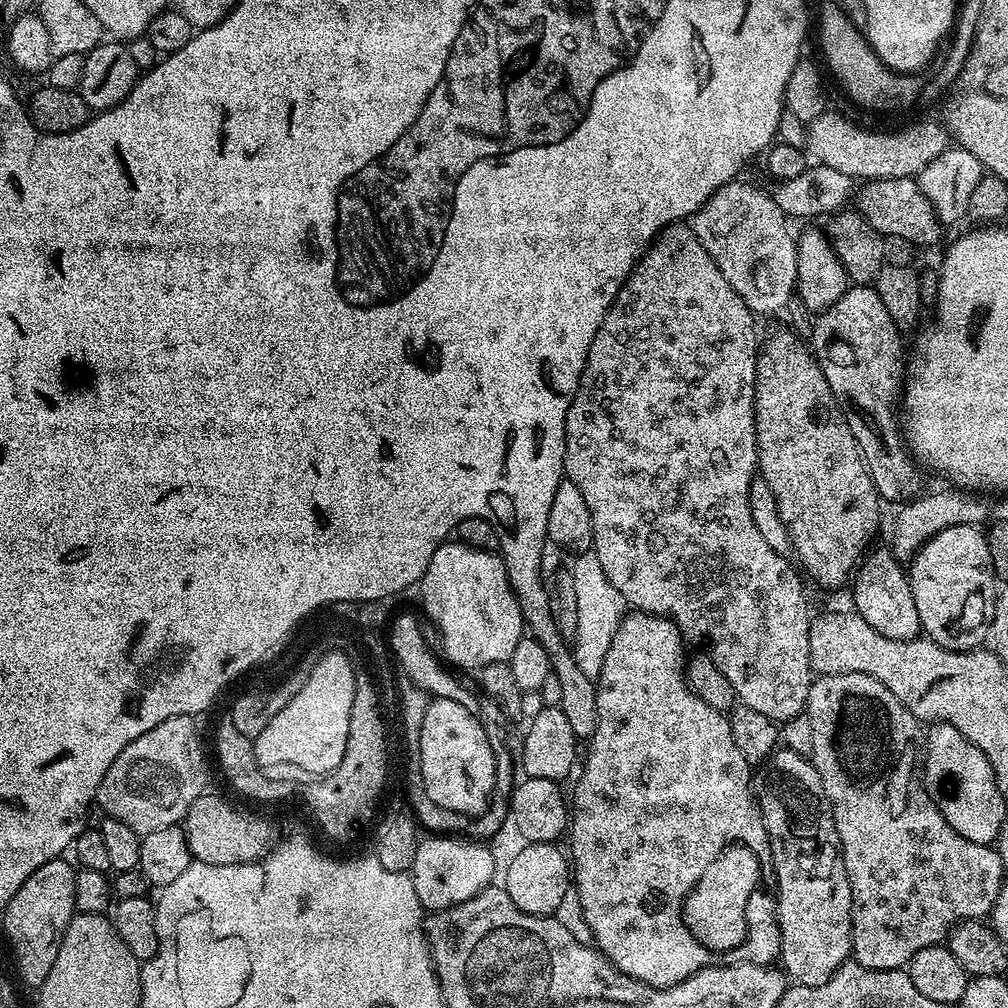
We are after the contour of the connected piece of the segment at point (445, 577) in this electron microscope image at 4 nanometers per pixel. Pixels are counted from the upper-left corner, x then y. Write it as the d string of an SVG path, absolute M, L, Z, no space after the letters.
M445 542L434 550L430 566L420 580L421 596L419 603L424 604L424 612L436 623L440 631L440 644L444 647L443 659L449 665L478 670L487 664L503 664L514 654L514 646L526 635L524 615L518 598L510 586L508 571L503 556L487 548L476 548L463 542Z

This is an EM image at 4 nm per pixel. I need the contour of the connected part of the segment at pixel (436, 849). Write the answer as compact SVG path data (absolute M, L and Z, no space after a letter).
M432 834L419 841L410 875L420 907L429 913L435 914L443 908L453 908L456 904L466 902L493 883L492 875L496 872L496 860L492 857L491 850L483 848L483 843L473 842L468 838L460 839L464 838Z

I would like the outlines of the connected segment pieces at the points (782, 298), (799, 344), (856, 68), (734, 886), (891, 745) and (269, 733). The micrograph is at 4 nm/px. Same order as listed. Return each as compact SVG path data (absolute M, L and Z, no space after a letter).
M740 183L718 189L691 217L690 226L696 231L698 242L706 246L706 254L722 270L722 278L734 286L753 314L780 314L796 291L798 274L796 240L788 233L790 220L767 191Z
M792 330L786 332L776 332L768 341L763 341L756 358L756 441L758 442L758 465L759 475L774 490L774 498L778 502L778 512L782 514L782 522L792 539L792 552L800 558L804 566L803 571L813 576L824 588L840 588L853 579L858 565L863 561L869 551L872 539L876 536L876 531L880 528L880 507L882 501L880 495L876 493L874 482L870 478L870 470L860 453L858 442L854 442L854 434L850 434L850 426L846 422L844 412L840 404L836 401L836 396L830 390L830 382L826 382L826 374L822 374L820 364L812 355L812 349L801 337Z
M835 6L824 8L820 12L820 48L824 51L824 60L832 71L832 76L848 91L848 96L860 108L869 108L872 112L892 112L895 108L912 106L912 92L916 92L916 81L919 75L895 72L893 68L887 68L878 58L878 54L872 48L867 35L859 27L856 27L847 13Z
M629 611L625 615L624 621L618 626L614 634L614 642L610 650L606 652L606 662L602 662L602 670L598 677L598 726L594 730L591 740L587 741L588 757L583 757L584 773L580 776L580 781L576 784L572 796L570 792L570 836L572 834L572 852L570 851L570 864L574 869L574 890L580 895L582 908L586 910L586 922L590 922L592 940L600 955L604 956L617 968L630 978L646 982L655 988L669 988L686 978L690 978L698 970L703 968L713 968L719 964L772 964L780 955L780 923L776 920L776 875L772 873L772 851L770 842L766 834L766 826L762 822L760 808L756 805L756 793L754 791L754 768L747 758L743 756L742 750L735 745L734 734L731 733L731 722L729 717L723 712L714 710L714 706L706 706L702 698L694 692L688 684L686 675L686 641L680 628L669 620L666 616L655 616L652 612Z
M861 672L854 674L830 674L829 676L817 675L810 686L808 706L806 714L814 729L814 746L812 747L811 762L818 770L818 778L822 778L822 786L826 790L826 798L832 807L834 826L838 830L840 839L840 852L844 855L846 874L850 878L850 890L852 891L852 956L867 968L899 968L903 969L926 946L934 946L941 943L952 931L955 924L961 924L963 920L979 920L987 917L992 911L994 902L998 898L1000 888L1006 882L1006 866L1002 862L1000 853L995 847L970 842L942 818L938 806L928 796L922 783L922 741L926 732L922 722L894 698L894 694L878 678L870 678Z
M325 651L310 671L302 690L282 710L268 720L268 725L254 738L253 754L265 769L289 764L320 778L335 770L346 752L350 708L354 703L355 672L347 651Z

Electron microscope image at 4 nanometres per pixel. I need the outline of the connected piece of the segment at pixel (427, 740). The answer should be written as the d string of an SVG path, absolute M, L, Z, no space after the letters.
M444 697L429 699L428 709L425 710L425 717L422 718L420 758L425 794L438 806L459 812L465 818L475 817L489 807L488 784L492 786L496 783L495 768L484 768L484 748L492 748L493 745L491 739L484 744L484 741L490 738L490 732L484 727L481 721L472 720L472 717L460 708L460 703L448 703Z

